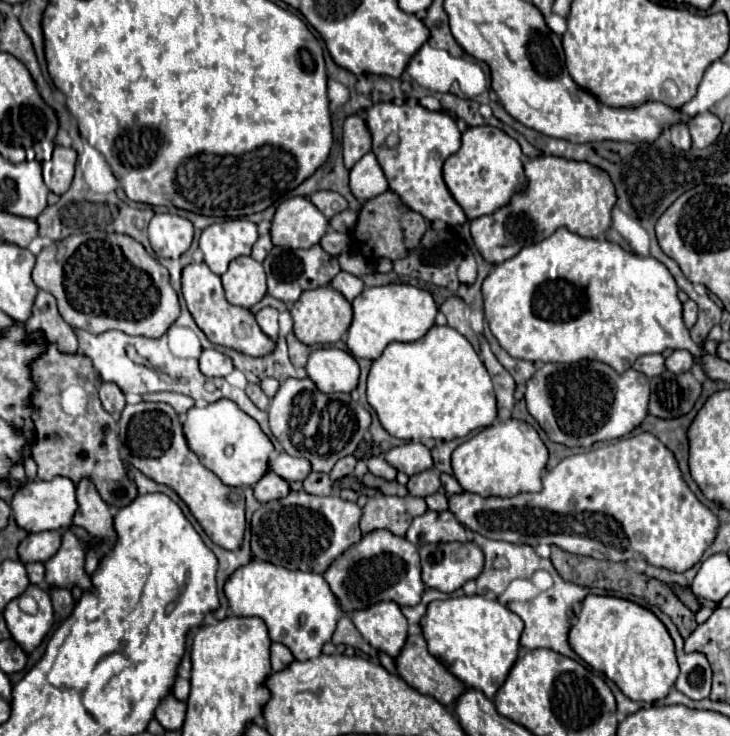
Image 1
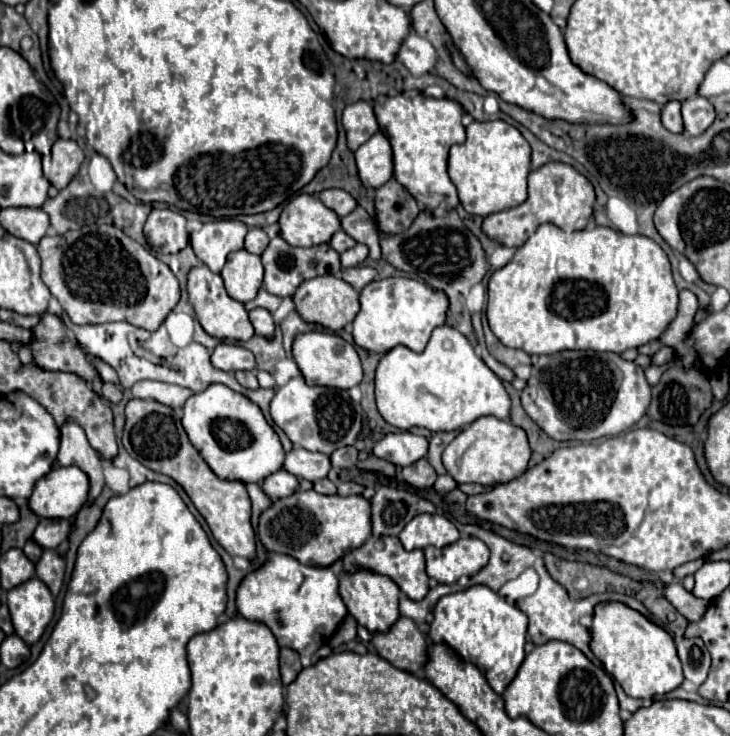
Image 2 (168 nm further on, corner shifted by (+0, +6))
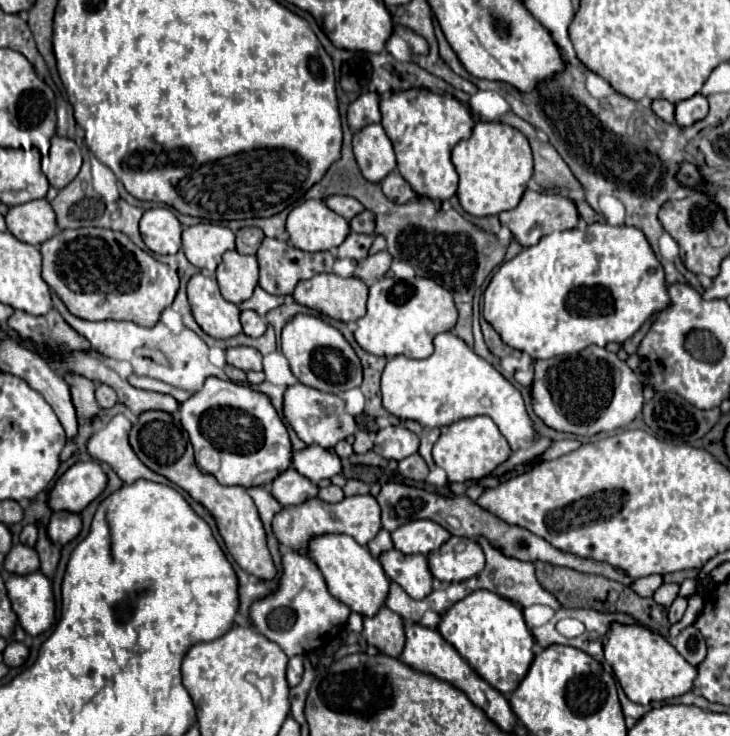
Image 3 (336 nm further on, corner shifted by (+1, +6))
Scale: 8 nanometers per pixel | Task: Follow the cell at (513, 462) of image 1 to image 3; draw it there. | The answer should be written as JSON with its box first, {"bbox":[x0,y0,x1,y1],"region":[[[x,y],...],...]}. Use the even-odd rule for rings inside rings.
{"bbox":[432,416,512,482],"region":[[[474,416],[464,418],[448,428],[442,430],[438,442],[432,450],[436,466],[444,468],[450,482],[466,482],[466,480],[480,480],[490,476],[502,462],[512,456],[512,448],[508,446],[506,438],[500,434],[498,426],[488,416]]]}

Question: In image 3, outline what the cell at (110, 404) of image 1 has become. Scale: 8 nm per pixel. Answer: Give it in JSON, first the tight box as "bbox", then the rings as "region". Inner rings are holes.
{"bbox":[96,384,118,408],"region":[[[96,384],[96,400],[102,408],[112,408],[118,402],[116,392],[108,384]]]}

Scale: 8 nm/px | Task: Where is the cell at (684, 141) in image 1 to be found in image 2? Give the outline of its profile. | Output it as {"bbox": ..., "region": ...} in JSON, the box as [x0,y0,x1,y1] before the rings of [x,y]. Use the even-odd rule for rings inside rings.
{"bbox":[661,100,683,132],"region":[[[673,100],[673,102],[667,102],[661,110],[661,120],[663,120],[663,126],[669,130],[669,132],[683,132],[683,118],[681,118],[681,102]]]}

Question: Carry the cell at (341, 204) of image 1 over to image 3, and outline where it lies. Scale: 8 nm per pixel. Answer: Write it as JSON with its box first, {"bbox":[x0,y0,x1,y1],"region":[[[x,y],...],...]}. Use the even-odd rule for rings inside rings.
{"bbox":[324,194,364,220],"region":[[[334,194],[334,196],[328,196],[324,202],[326,202],[326,206],[330,210],[334,210],[340,216],[344,216],[346,220],[354,218],[356,214],[360,214],[364,210],[364,206],[356,198],[352,198],[352,196],[338,196],[338,194]]]}

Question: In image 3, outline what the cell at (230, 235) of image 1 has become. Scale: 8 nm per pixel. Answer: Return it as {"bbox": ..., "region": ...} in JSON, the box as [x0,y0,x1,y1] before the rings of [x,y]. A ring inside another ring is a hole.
{"bbox":[182,222,234,272],"region":[[[202,222],[182,232],[182,250],[186,258],[200,270],[214,272],[226,250],[234,250],[234,232],[226,226]]]}

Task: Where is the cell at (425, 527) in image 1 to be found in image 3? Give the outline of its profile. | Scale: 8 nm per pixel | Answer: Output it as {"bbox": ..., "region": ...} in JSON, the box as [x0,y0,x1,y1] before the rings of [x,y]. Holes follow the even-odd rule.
{"bbox":[392,520,450,554],"region":[[[414,520],[392,532],[394,548],[404,554],[428,554],[448,542],[450,532],[432,520]]]}

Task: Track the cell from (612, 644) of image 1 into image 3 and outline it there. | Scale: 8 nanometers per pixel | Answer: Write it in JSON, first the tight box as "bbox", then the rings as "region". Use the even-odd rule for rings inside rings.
{"bbox":[604,622,698,704],"region":[[[612,622],[604,644],[604,656],[606,662],[612,666],[614,676],[626,696],[638,704],[650,704],[682,696],[684,692],[692,690],[692,682],[698,674],[698,670],[690,666],[664,636],[640,624]]]}

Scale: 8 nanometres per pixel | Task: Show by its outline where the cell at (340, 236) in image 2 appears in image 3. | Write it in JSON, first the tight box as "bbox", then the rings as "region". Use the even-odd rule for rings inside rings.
{"bbox":[336,232,374,260],"region":[[[350,232],[348,238],[336,248],[338,252],[338,258],[350,258],[350,260],[362,260],[368,256],[368,248],[374,240],[374,234],[372,236],[366,236],[366,234],[356,234],[356,232]]]}

